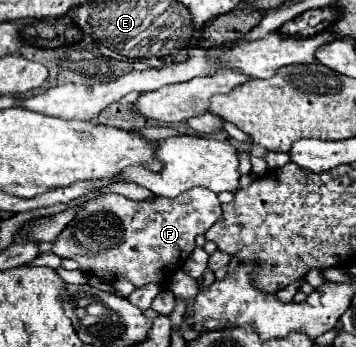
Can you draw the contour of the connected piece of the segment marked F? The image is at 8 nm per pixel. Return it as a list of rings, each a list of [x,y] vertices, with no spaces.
[[[194,186],[176,198],[152,196],[146,202],[136,202],[122,194],[104,194],[86,202],[86,206],[76,214],[76,220],[72,220],[72,224],[68,224],[68,228],[64,228],[64,232],[56,238],[52,252],[62,258],[72,258],[80,264],[82,272],[104,282],[128,280],[136,288],[142,288],[146,284],[166,286],[172,272],[182,264],[182,258],[188,258],[196,248],[194,238],[198,234],[204,234],[220,218],[220,212],[220,200],[216,192],[210,192],[204,186]]]

